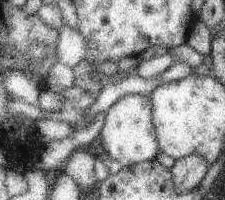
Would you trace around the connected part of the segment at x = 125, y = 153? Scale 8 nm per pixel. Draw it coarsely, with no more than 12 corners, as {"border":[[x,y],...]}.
{"border":[[144,94],[106,112],[103,150],[123,167],[160,153]]}

